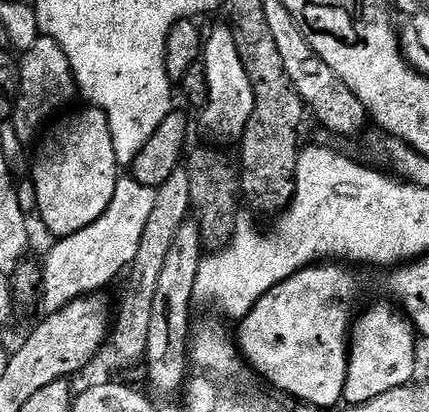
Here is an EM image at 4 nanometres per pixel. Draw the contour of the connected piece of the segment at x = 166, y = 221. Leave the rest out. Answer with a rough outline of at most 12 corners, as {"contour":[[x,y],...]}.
{"contour":[[181,169],[156,188],[154,210],[110,347],[124,363],[145,358],[154,295],[170,245],[192,211]]}

